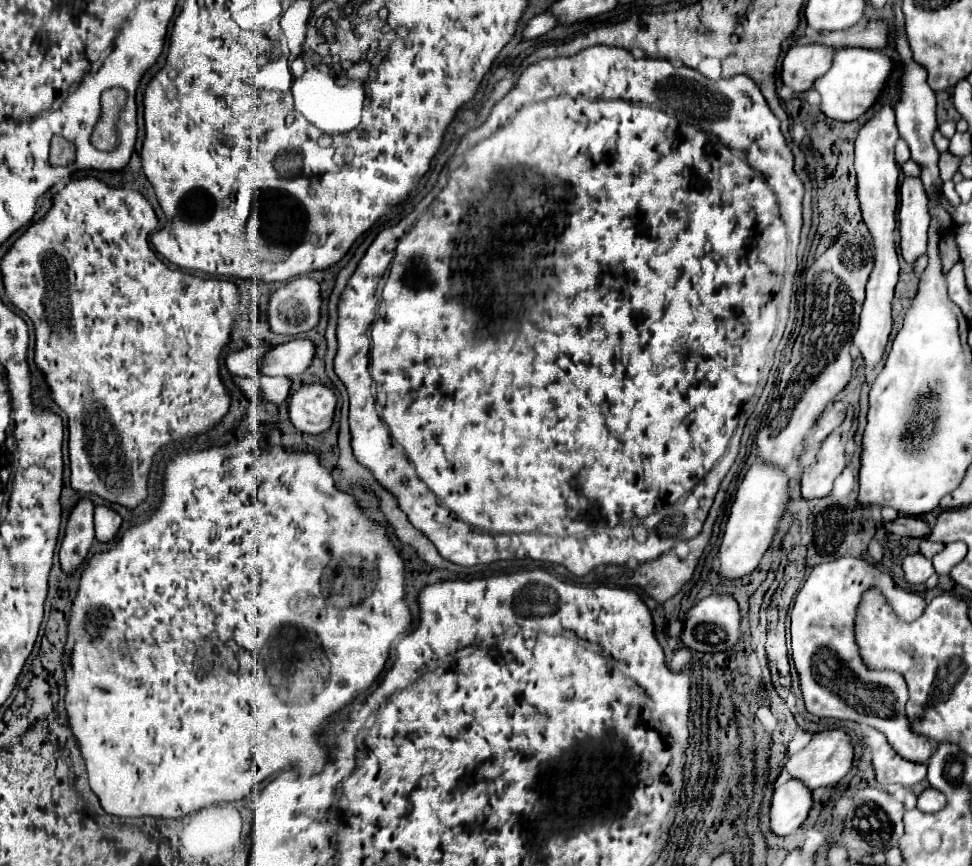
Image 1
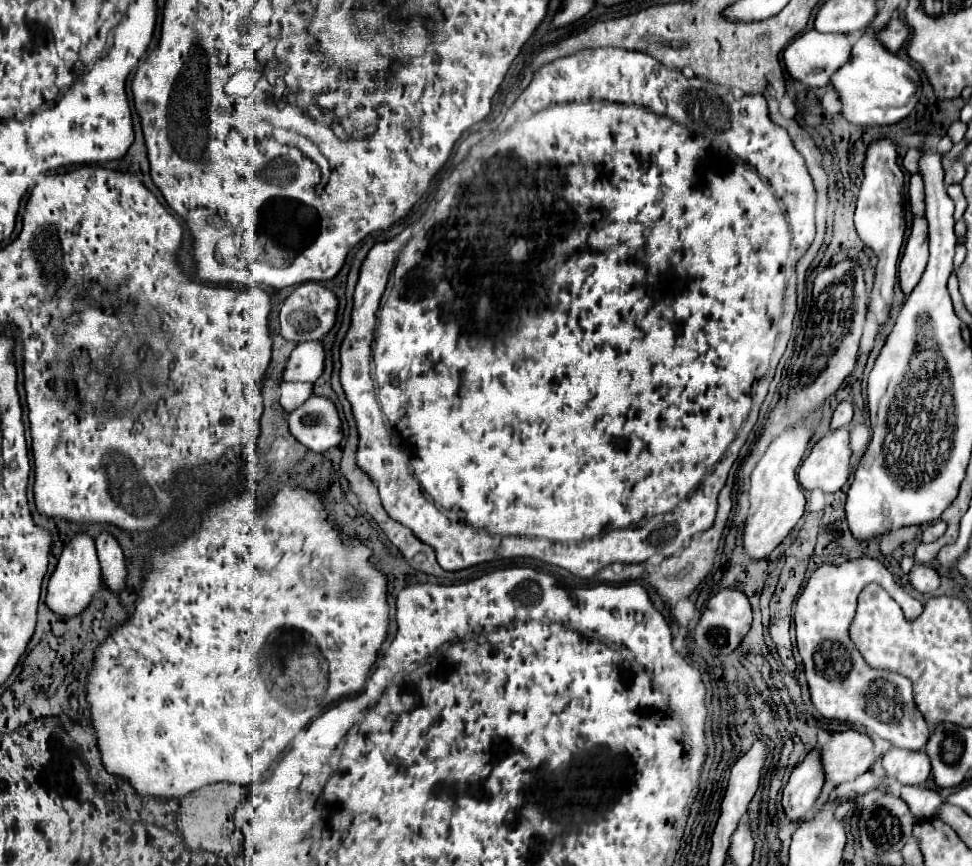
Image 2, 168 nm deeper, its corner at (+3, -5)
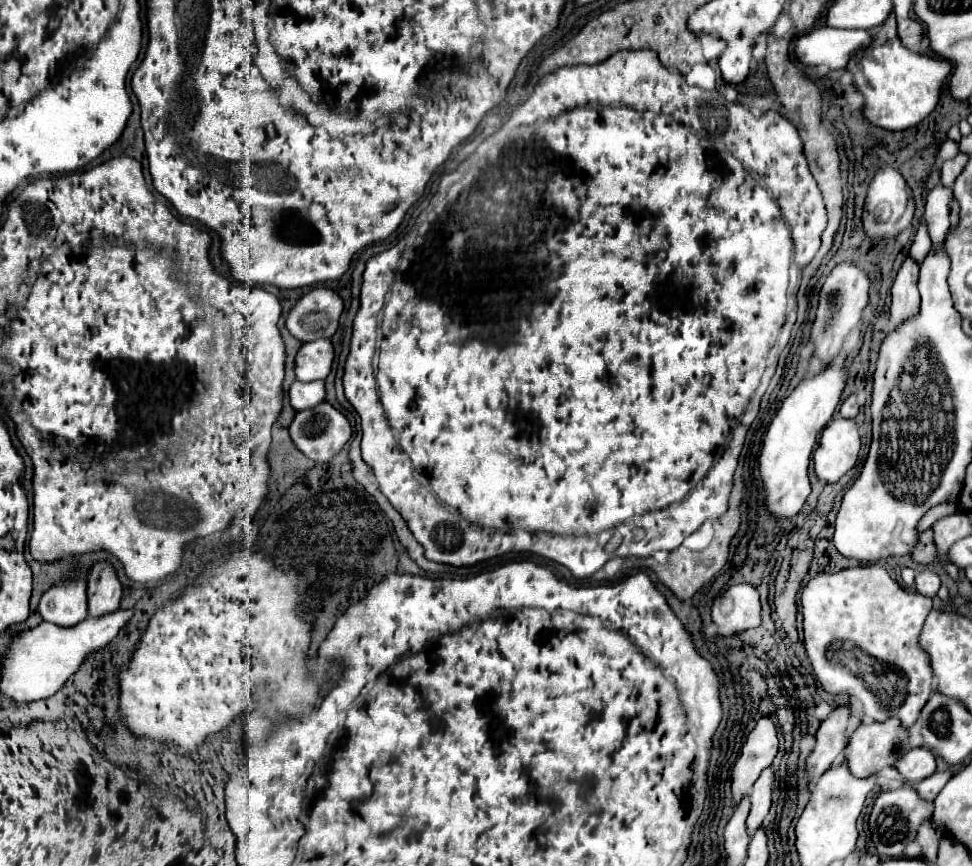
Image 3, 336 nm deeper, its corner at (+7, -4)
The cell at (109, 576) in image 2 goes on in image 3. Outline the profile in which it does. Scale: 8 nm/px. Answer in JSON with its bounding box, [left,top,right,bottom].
[87,562,123,618]

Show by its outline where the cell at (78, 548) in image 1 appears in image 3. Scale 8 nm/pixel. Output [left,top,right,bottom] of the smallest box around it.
[39,574,87,628]

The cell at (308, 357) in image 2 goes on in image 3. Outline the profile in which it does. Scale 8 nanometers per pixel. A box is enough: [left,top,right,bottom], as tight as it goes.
[295,340,335,382]

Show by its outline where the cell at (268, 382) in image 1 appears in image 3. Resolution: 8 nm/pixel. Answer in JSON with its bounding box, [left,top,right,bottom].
[289,380,327,412]

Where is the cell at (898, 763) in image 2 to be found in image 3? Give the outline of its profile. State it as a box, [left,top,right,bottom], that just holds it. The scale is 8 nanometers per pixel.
[895,748,937,782]

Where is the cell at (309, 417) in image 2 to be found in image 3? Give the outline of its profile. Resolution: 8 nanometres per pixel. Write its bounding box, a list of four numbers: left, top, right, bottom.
[291,402,351,464]

